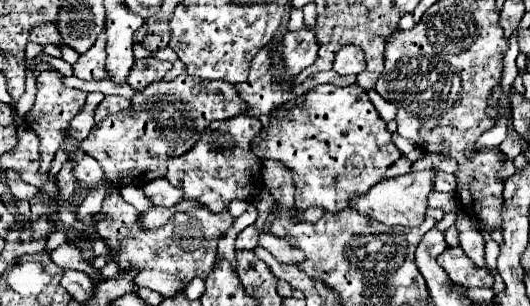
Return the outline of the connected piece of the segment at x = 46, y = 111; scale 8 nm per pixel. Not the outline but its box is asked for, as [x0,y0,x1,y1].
[25,69,87,169]

